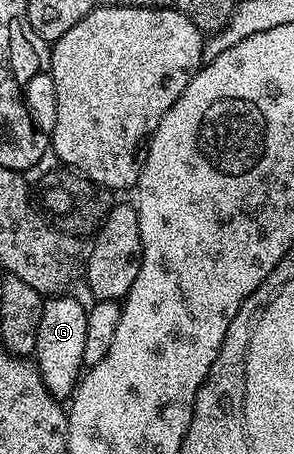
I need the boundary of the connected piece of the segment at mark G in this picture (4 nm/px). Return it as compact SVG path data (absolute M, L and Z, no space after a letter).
M54 295L42 305L40 327L37 328L37 347L34 362L49 393L59 401L69 398L78 384L83 368L85 336L88 323L87 306L71 295Z

